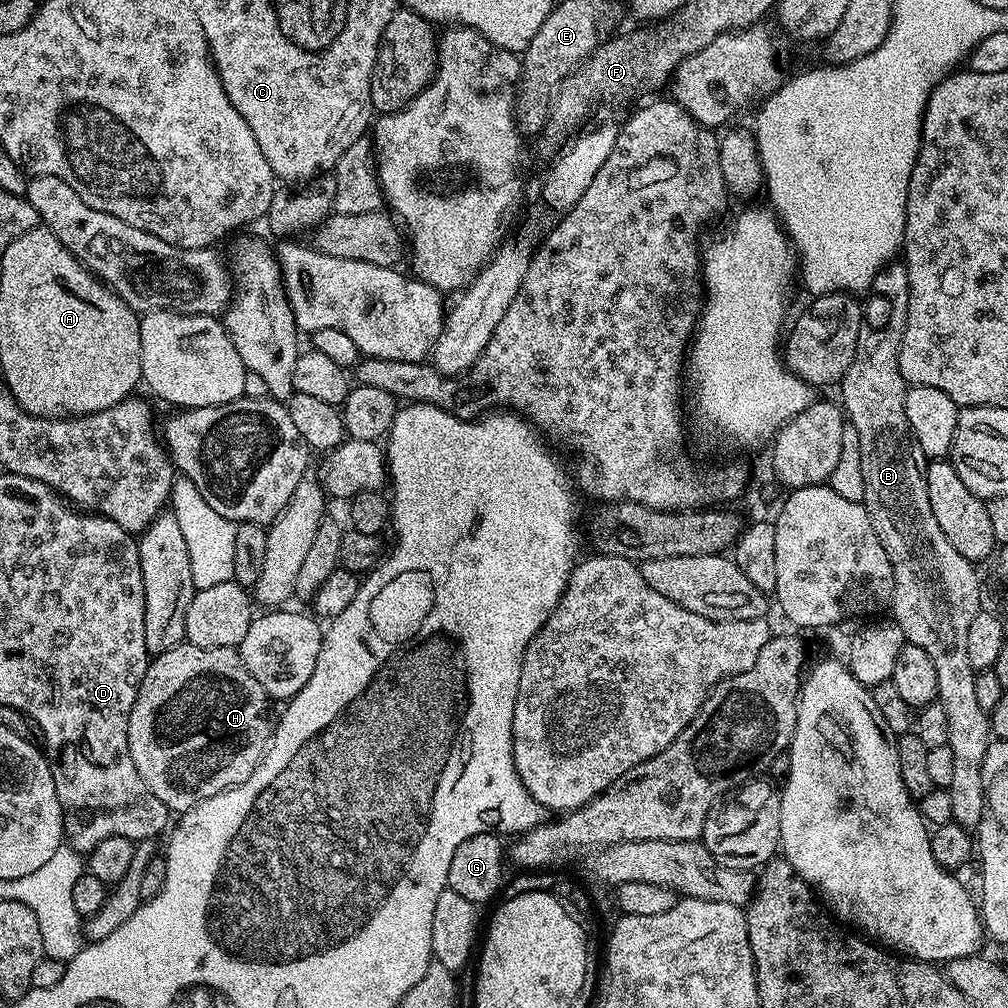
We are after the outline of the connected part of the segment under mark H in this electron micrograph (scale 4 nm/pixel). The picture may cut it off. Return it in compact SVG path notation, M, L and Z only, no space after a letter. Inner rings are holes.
M181 642L177 648L171 648L159 653L149 663L144 675L144 681L138 690L136 701L130 710L130 718L128 719L128 749L130 750L130 758L134 758L134 766L142 778L142 782L146 782L150 794L154 794L154 798L158 798L158 802L162 802L173 813L183 814L195 808L196 805L206 798L214 798L219 792L224 792L227 788L236 788L242 782L246 782L246 778L250 778L250 774L260 765L260 759L264 757L264 753L270 747L274 724L271 719L268 721L268 704L270 705L268 692L262 690L258 678L254 678L254 674L250 674L250 670L246 670L246 666L242 662L237 649L199 648L187 642Z

